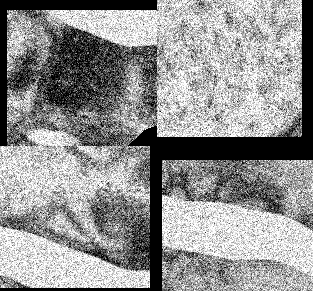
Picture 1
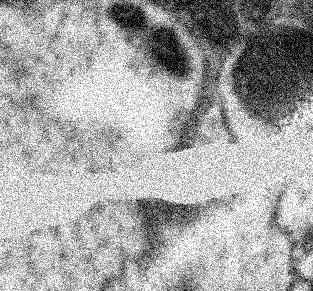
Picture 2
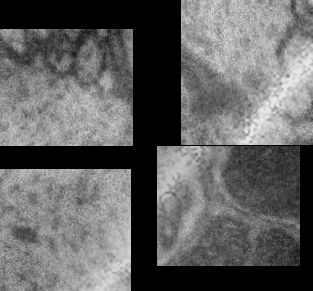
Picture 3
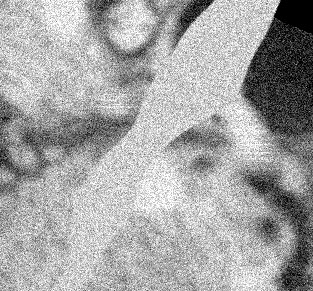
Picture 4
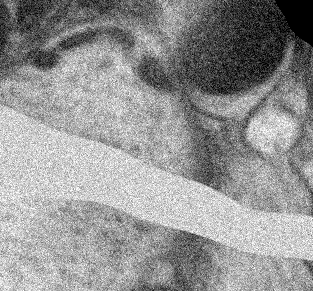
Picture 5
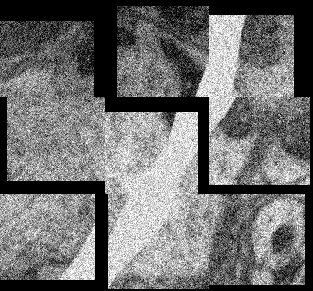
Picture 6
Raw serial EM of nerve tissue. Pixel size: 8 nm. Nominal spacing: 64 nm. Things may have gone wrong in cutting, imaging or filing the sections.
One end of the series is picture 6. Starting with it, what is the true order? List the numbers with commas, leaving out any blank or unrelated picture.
6, 5, 4, 3, 2, 1

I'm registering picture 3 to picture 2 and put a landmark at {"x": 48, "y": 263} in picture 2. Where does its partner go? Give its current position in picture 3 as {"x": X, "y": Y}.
{"x": 36, "y": 118}

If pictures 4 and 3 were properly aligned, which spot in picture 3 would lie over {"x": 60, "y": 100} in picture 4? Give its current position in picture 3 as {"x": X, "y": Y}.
{"x": 208, "y": 14}

